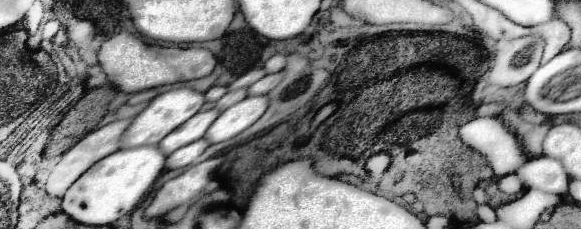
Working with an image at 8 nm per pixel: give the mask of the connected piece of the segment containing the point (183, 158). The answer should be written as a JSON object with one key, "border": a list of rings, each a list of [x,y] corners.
{"border":[[[205,138],[193,142],[193,144],[187,144],[179,150],[175,150],[167,162],[165,162],[165,170],[173,170],[173,168],[185,168],[185,166],[191,166],[205,150],[209,148],[209,142]]]}

